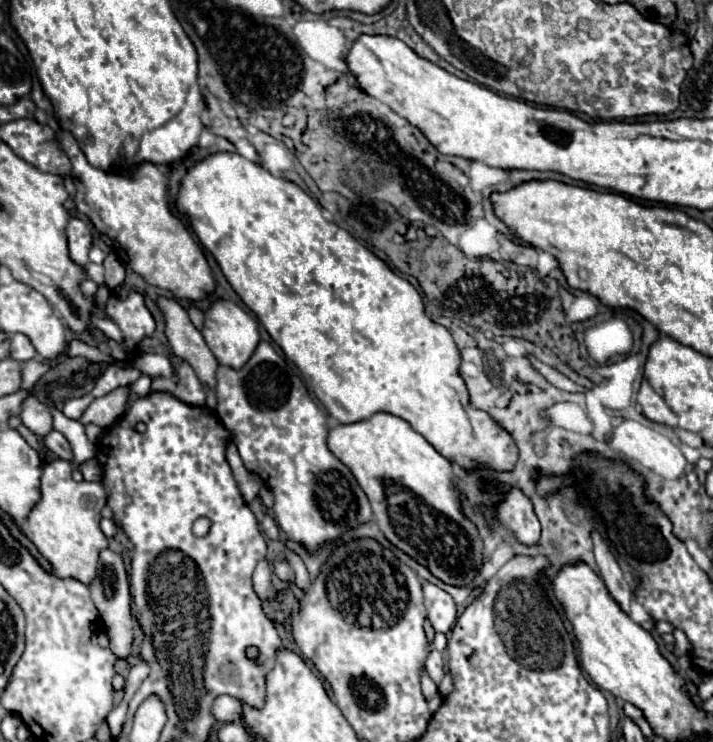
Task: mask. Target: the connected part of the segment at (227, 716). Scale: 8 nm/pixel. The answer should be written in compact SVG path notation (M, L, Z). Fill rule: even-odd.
M217 696L213 702L213 716L219 722L241 722L243 720L243 704L233 696Z

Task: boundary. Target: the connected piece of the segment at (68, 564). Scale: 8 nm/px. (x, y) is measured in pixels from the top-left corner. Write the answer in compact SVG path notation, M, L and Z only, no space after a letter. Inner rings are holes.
M49 460L43 466L41 500L31 510L25 530L27 538L49 560L53 574L61 578L75 578L91 584L97 576L99 552L109 546L101 532L101 508L107 502L107 492L101 482L75 482L71 478L71 464L65 460Z

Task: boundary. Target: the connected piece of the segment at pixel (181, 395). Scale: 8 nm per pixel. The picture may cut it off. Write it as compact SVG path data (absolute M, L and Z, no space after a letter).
M183 362L177 368L175 398L179 398L185 404L191 404L191 406L203 406L205 404L205 388L187 362Z

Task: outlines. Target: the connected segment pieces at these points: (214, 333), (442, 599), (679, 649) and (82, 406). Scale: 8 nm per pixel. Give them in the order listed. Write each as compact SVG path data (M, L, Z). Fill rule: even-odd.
M219 300L205 312L205 326L203 326L201 334L203 334L209 350L219 360L219 364L225 364L235 370L241 368L249 360L249 356L255 352L255 348L259 344L257 320L231 300Z
M423 582L423 594L425 594L425 606L427 606L429 622L433 624L435 632L447 634L457 620L453 598L429 582Z
M675 630L675 656L683 656L685 652L691 650L691 644L689 644L689 638L685 636L685 632L681 630Z
M87 394L87 396L81 396L81 398L71 398L65 402L65 408L63 408L63 414L67 418L73 418L73 420L79 420L81 414L87 410L87 406L93 402L93 396Z

